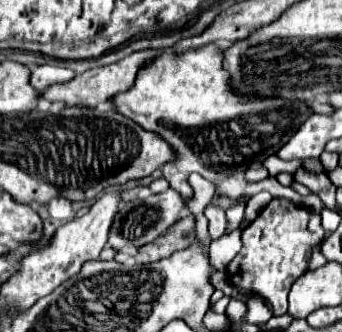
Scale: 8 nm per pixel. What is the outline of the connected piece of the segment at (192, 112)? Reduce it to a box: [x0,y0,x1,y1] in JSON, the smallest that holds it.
[109,44,311,202]

